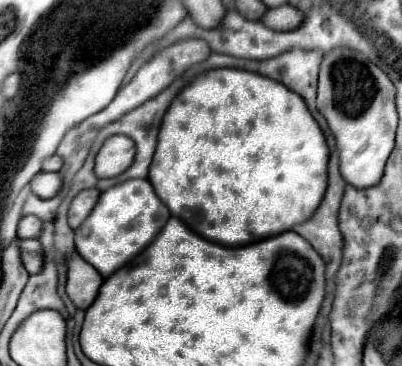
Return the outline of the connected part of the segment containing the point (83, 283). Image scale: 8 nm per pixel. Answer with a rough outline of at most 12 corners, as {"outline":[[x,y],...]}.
{"outline":[[78,253],[68,259],[66,293],[78,309],[94,303],[102,275]]}

